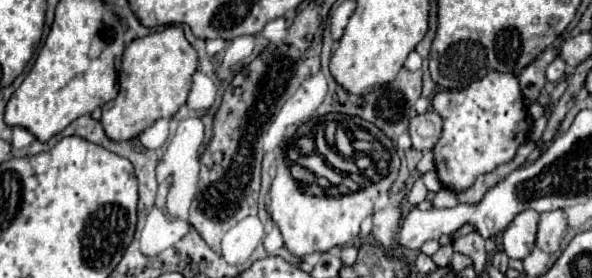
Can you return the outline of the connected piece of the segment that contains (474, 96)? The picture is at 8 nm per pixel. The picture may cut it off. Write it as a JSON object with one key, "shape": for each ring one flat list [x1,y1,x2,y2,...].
{"shape":[[492,70,462,90,442,90,432,98,432,108,442,116,442,136,434,146,436,172,442,186,454,194,468,190,478,176,510,162,516,150,530,140,534,120,528,114,518,78]]}

